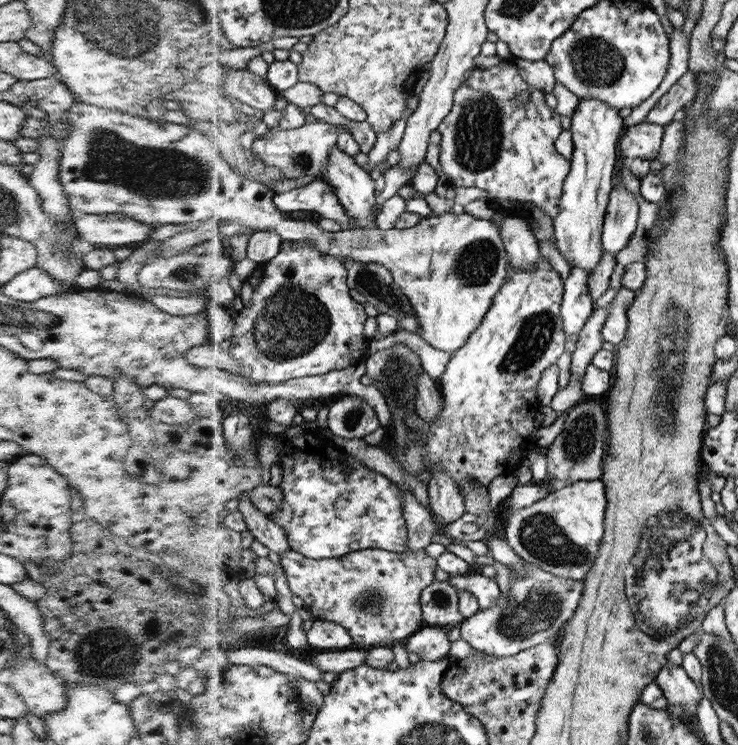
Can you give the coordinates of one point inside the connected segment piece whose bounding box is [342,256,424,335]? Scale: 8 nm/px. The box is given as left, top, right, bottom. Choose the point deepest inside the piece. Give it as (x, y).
(374, 281)

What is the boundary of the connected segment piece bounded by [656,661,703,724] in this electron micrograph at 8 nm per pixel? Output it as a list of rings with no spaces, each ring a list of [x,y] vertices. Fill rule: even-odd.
[[[667,661],[656,676],[656,684],[662,689],[668,705],[682,706],[681,716],[686,719],[686,722],[699,724],[697,708],[703,698],[700,698],[698,686],[694,684],[694,679],[689,677],[684,666]]]

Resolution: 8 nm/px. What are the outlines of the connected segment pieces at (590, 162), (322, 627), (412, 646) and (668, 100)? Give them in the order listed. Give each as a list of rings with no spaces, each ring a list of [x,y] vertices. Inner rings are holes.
[[[597,99],[579,100],[578,106],[571,118],[571,131],[573,140],[573,154],[570,162],[572,168],[568,178],[565,178],[565,192],[561,194],[560,212],[553,220],[557,249],[565,256],[571,267],[580,267],[590,271],[600,265],[604,246],[601,234],[604,230],[605,214],[609,206],[609,198],[614,189],[614,176],[620,158],[620,134],[624,130],[623,118],[618,115],[617,107]]]
[[[315,619],[308,631],[312,646],[330,651],[343,651],[355,643],[351,631],[337,622]]]
[[[426,626],[421,631],[418,631],[413,637],[404,643],[407,652],[416,652],[422,660],[442,660],[448,658],[450,650],[452,650],[452,642],[448,632],[450,628]]]
[[[688,71],[679,78],[675,86],[672,86],[657,104],[650,110],[645,118],[648,124],[659,124],[666,126],[677,118],[679,113],[692,102],[698,90],[700,90],[700,82],[697,82],[697,74],[695,71]]]

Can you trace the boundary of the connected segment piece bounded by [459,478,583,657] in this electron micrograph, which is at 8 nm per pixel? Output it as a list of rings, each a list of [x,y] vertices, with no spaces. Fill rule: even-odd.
[[[473,478],[469,484],[464,482],[465,512],[486,517],[489,522],[487,544],[489,554],[496,561],[506,565],[515,577],[510,578],[510,591],[501,595],[494,606],[480,609],[460,624],[459,638],[466,640],[472,648],[484,654],[497,657],[512,656],[543,642],[557,642],[563,624],[574,614],[578,606],[583,581],[574,581],[556,577],[532,563],[526,563],[507,544],[505,537],[496,534],[498,522],[504,522],[504,516],[498,507],[488,507],[488,486],[481,486]],[[524,561],[524,565],[522,562]]]

